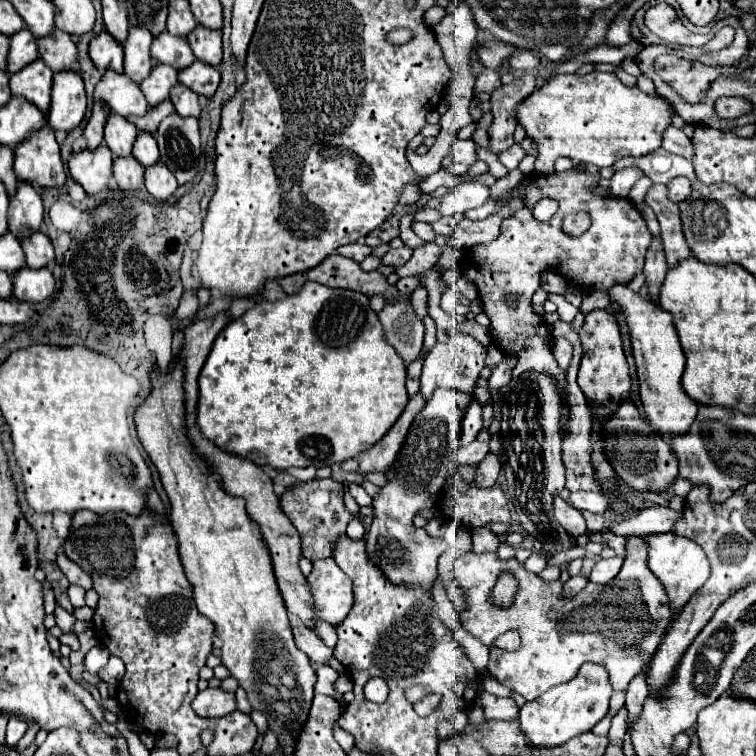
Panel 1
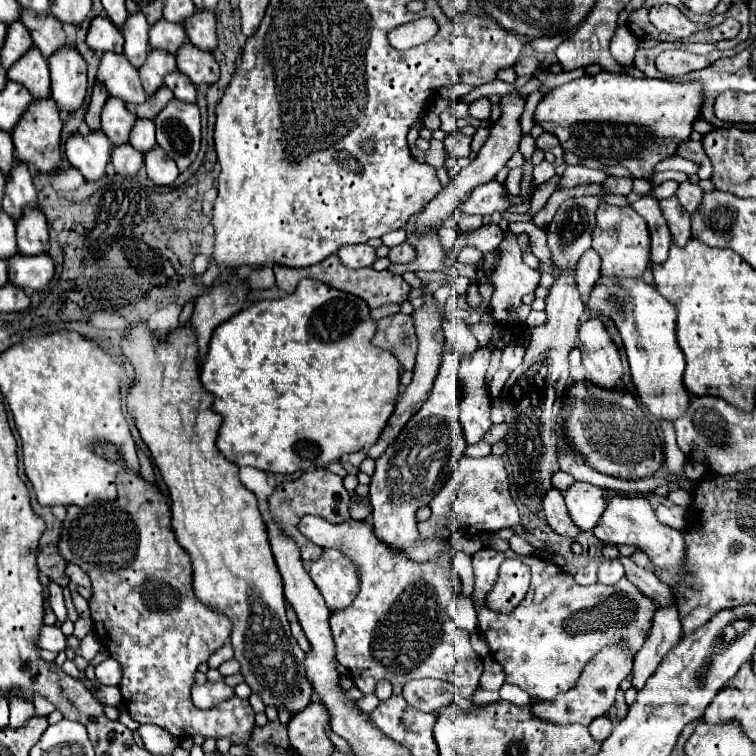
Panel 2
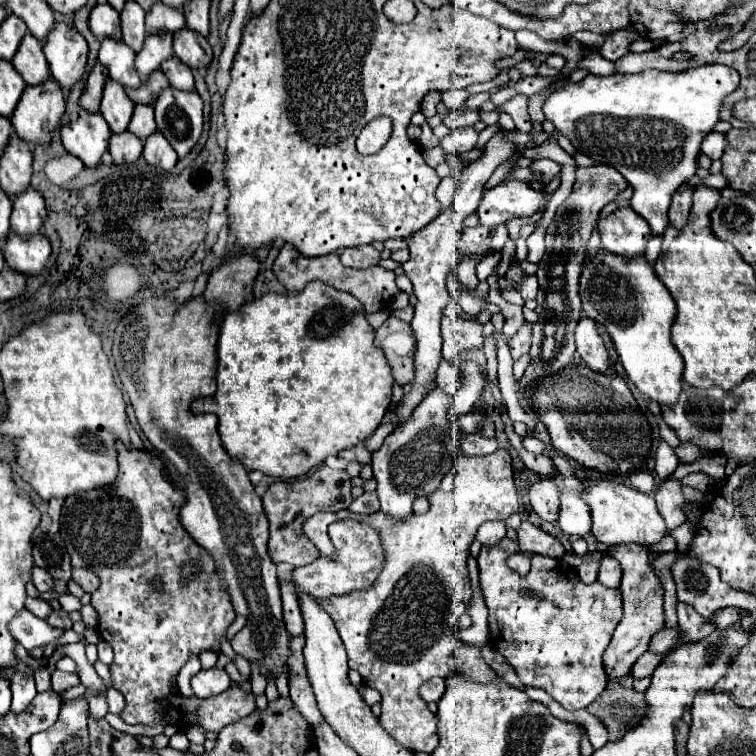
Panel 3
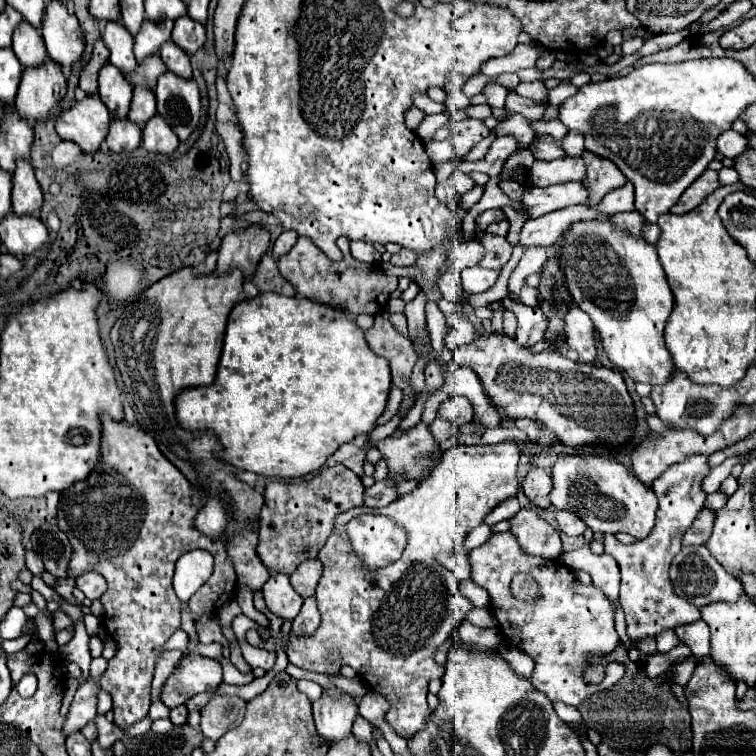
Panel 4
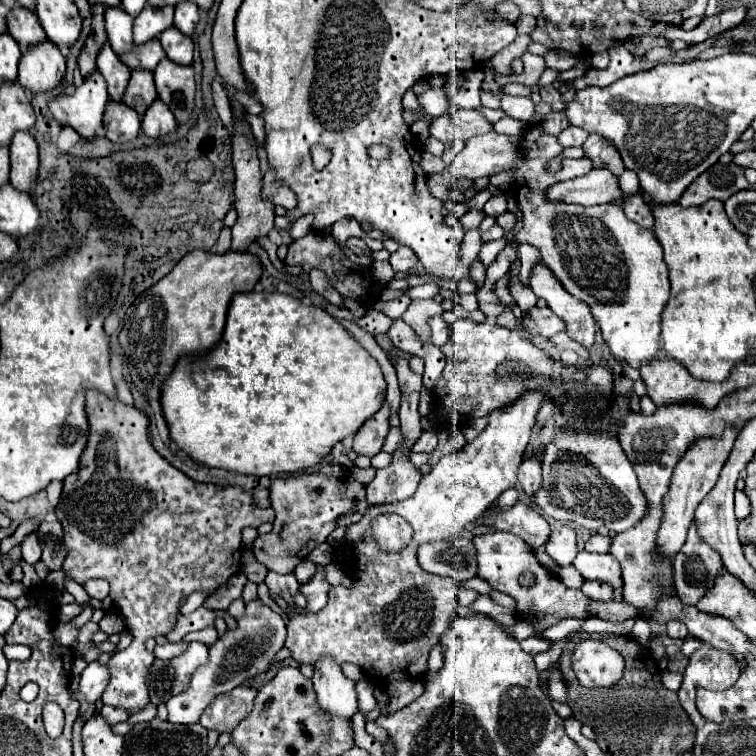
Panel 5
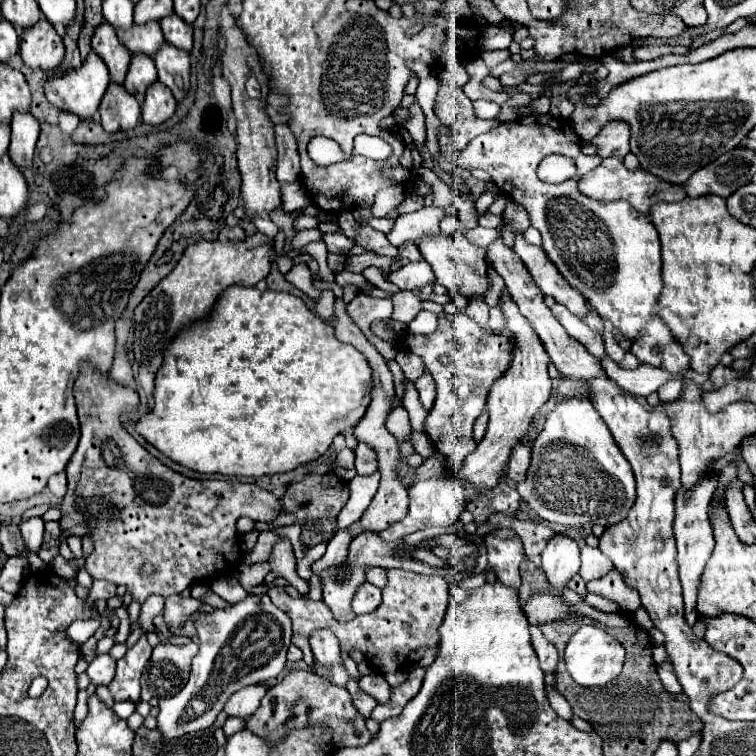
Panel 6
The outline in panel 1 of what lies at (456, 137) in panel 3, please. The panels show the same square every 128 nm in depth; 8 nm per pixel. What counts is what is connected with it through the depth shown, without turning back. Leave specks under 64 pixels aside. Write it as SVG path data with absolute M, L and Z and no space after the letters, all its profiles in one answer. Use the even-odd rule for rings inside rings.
M456 140L456 142L452 144L452 152L450 152L450 156L452 156L454 162L472 166L472 164L478 160L476 144L474 144L472 140Z

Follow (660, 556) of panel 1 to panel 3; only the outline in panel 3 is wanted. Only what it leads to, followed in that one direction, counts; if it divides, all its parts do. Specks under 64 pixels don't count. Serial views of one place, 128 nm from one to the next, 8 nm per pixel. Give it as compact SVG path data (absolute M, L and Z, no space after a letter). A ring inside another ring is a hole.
M610 480L588 482L584 490L584 500L592 508L592 534L600 544L616 546L616 544L662 542L662 538L668 534L666 522L660 516L654 498L634 488L628 488L624 484L616 484ZM678 626L676 628L662 628L660 632L656 632L650 638L648 650L654 654L668 654L674 646L680 646L680 644L682 644L682 632Z

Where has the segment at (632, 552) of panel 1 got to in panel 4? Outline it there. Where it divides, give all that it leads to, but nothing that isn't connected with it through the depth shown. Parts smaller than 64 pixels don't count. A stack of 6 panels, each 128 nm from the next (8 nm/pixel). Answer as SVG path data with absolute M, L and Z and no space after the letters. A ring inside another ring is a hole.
M512 532L494 534L480 548L474 548L470 552L470 566L472 580L490 592L490 610L498 620L502 642L512 644L534 660L530 678L534 688L544 692L552 702L570 706L580 706L586 698L602 690L600 686L588 684L584 672L602 656L608 656L620 644L620 638L614 628L616 606L600 588L582 584L576 574L558 560L522 554ZM518 572L530 574L540 584L542 598L536 602L520 602L510 594L510 582Z

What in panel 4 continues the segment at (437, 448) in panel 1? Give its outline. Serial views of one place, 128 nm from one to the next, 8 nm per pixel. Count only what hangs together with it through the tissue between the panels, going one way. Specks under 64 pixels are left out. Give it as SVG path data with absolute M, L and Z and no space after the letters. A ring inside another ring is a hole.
M418 422L416 426L412 426L408 430L396 428L388 438L380 440L376 444L376 448L380 450L382 460L386 462L386 468L388 468L386 480L390 480L394 484L400 484L398 478L418 480L418 482L426 480L430 476L430 472L434 470L434 466L440 462L440 456L442 456L440 446L438 446L438 442L434 440L434 436L430 432L430 424L426 424L426 422ZM436 452L438 452L438 456L436 456Z

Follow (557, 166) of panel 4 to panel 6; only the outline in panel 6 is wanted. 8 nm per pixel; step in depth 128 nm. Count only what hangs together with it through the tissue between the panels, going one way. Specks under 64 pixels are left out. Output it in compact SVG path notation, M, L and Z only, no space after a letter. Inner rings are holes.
M530 114L526 118L514 120L512 124L496 124L486 134L476 136L458 156L456 164L462 170L486 170L494 184L506 192L514 202L522 204L530 216L530 226L534 226L542 234L542 248L552 260L552 264L558 268L558 272L568 280L572 288L576 288L586 302L598 312L602 320L610 320L612 326L624 336L626 340L634 342L640 338L640 332L652 318L654 306L662 292L662 260L660 260L660 240L654 224L648 216L636 216L632 212L632 206L628 202L596 202L582 196L576 188L578 176L574 176L568 182L562 184L546 184L540 182L536 176L538 162L546 158L548 154L562 154L576 162L577 175L585 175L592 171L600 162L600 156L584 156L580 150L580 138L576 132L572 132L568 120L542 116L542 114Z

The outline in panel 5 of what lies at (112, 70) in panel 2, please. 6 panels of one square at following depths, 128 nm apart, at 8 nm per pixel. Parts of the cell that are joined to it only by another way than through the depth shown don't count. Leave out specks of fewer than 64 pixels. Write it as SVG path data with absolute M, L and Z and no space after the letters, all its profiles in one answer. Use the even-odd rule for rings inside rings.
M106 8L106 32L112 50L120 56L132 50L132 18L122 8Z

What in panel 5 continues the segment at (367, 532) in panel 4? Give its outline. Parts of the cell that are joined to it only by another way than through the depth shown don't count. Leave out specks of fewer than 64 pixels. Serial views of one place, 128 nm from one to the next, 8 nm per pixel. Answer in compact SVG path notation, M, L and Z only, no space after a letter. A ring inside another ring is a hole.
M398 514L376 516L370 524L372 538L384 552L400 552L412 540L412 526Z

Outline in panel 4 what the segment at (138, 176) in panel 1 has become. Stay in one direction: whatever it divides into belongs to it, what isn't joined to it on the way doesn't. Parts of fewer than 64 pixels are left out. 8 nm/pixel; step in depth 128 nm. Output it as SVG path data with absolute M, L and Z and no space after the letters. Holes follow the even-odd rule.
M112 120L110 132L106 136L106 144L110 152L134 152L142 142L142 128L132 124L130 120Z

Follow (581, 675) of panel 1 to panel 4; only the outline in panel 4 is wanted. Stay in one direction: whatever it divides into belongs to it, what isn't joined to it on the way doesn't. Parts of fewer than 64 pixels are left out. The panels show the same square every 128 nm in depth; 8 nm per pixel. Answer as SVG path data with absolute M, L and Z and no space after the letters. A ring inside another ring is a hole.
M692 456L680 464L672 464L660 478L654 480L652 490L658 496L660 506L652 536L628 546L618 542L614 536L604 536L604 552L618 562L622 572L620 606L626 614L626 634L632 644L640 642L646 636L658 636L662 630L676 628L700 618L700 610L694 604L688 604L684 598L674 594L668 570L672 558L680 552L684 532L692 526L698 510L702 510L704 506L706 494L700 490L700 482L710 472L706 460L706 456Z

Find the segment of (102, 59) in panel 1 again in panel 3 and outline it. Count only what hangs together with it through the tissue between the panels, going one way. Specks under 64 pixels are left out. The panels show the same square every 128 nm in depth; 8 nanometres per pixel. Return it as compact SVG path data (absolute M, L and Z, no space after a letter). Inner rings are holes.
M98 4L90 12L90 32L98 38L120 40L120 16L108 4Z

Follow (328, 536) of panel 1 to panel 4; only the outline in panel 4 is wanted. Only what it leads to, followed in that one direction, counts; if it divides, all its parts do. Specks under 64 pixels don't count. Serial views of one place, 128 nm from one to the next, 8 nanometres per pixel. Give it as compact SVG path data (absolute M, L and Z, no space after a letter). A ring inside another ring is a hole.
M342 464L332 468L320 468L310 480L298 484L270 484L264 492L264 508L260 512L260 542L258 556L272 572L292 574L302 562L316 558L320 544L332 532L332 520L336 514L362 506L364 486L360 478Z

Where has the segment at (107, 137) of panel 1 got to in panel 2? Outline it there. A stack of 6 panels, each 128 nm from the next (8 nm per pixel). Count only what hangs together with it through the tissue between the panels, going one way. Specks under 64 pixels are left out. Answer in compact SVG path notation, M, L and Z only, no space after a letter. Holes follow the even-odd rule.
M108 98L102 110L102 132L108 136L112 146L128 144L130 132L136 124L136 116L132 116L122 100Z

